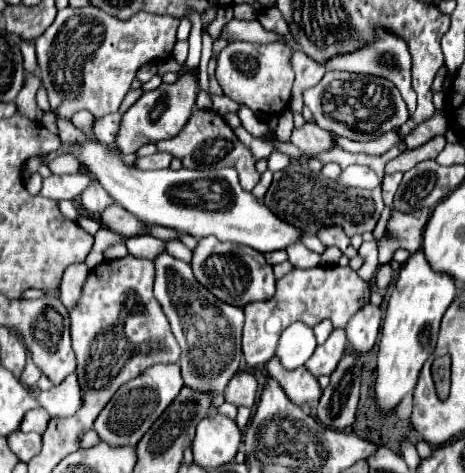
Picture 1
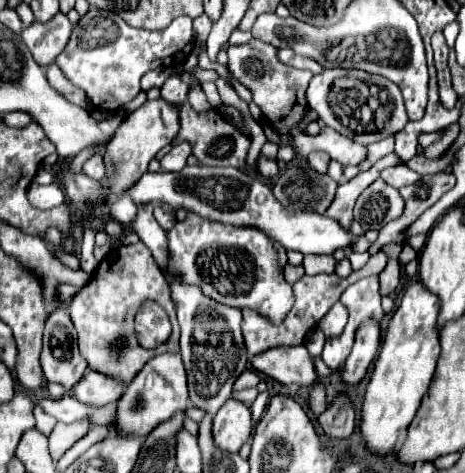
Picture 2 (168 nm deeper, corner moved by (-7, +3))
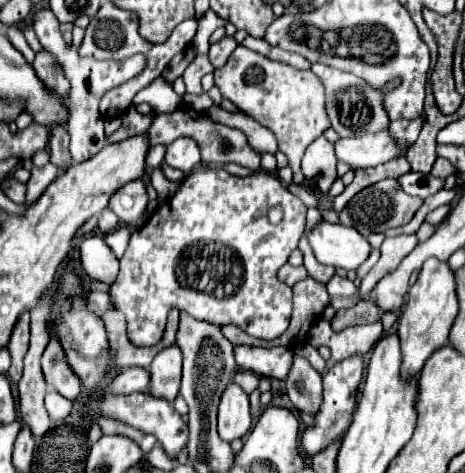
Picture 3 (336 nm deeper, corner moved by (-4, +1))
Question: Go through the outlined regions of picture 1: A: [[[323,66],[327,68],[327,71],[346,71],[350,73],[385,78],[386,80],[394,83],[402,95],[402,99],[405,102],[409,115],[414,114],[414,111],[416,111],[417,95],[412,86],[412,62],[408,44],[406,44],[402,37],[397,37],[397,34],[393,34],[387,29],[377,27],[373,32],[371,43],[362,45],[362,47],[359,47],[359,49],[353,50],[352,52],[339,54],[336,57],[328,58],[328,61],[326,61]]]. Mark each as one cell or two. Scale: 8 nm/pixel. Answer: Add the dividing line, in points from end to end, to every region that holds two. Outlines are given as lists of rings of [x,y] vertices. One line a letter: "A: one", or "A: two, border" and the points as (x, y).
A: one

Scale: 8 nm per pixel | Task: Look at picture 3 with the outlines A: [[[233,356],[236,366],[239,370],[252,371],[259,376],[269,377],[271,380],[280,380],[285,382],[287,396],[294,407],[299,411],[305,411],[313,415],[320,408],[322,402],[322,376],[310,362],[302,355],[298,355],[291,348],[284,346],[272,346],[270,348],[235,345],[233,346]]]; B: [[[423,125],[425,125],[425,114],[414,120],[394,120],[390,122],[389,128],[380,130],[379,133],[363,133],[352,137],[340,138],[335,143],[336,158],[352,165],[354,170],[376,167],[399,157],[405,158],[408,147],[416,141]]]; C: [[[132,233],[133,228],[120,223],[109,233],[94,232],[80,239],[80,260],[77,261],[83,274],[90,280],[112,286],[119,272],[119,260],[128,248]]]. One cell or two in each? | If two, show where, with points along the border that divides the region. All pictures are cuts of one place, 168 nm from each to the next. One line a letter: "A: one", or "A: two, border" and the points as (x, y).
A: two, border (294, 351), (289, 366), (284, 380)
B: two, border (390, 128), (391, 133), (402, 143), (412, 142)
C: two, border (103, 234), (103, 241), (119, 259)

